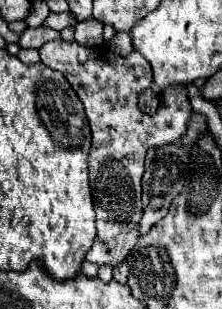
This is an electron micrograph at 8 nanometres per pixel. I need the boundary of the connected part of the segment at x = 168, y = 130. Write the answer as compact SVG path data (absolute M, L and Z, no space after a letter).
M55 39L55 41L45 43L39 49L39 55L41 55L41 61L49 69L63 73L63 77L75 89L75 93L79 95L85 107L85 115L89 119L89 127L93 135L91 153L89 153L89 183L91 183L93 203L97 211L97 237L85 259L95 265L115 267L125 261L125 257L129 255L129 251L135 247L139 239L137 227L141 221L141 177L143 177L143 161L145 161L147 149L175 143L179 141L179 137L183 137L187 129L187 121L191 115L187 87L185 85L167 87L163 91L163 103L159 111L155 115L143 115L137 103L139 103L139 95L151 85L151 67L145 61L145 57L141 57L141 53L133 51L129 57L121 57L107 47L83 47L83 45L77 45L75 41L69 43L63 39Z

